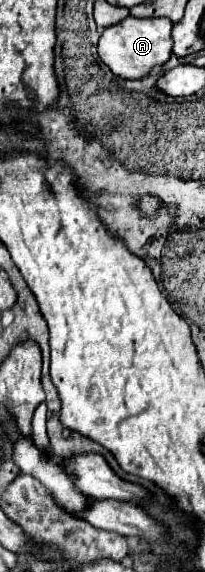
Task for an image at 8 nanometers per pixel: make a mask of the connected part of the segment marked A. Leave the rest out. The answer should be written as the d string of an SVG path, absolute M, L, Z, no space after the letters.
M133 18L105 28L99 38L97 52L99 58L111 68L115 76L137 80L145 78L155 66L163 66L171 58L171 28L173 22L169 18Z

